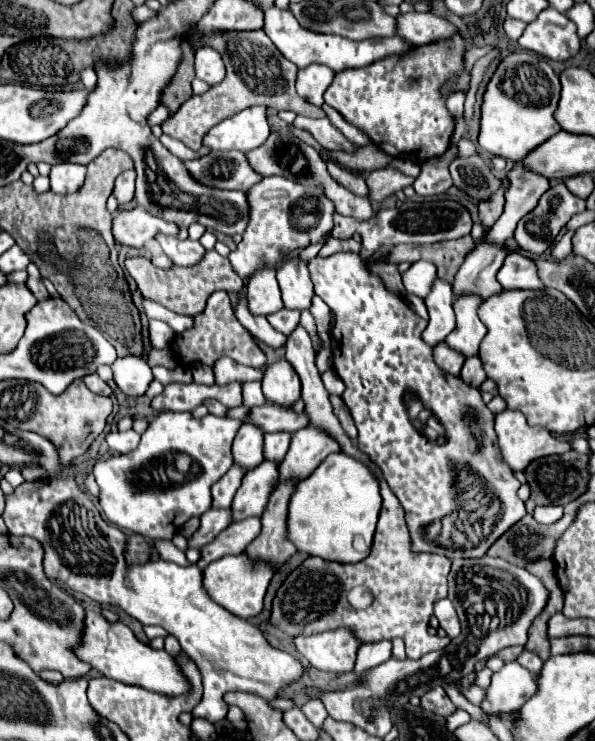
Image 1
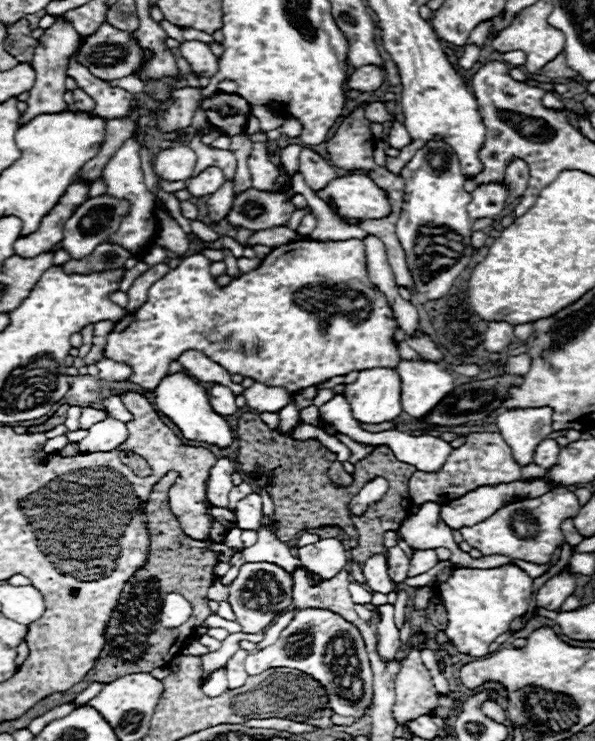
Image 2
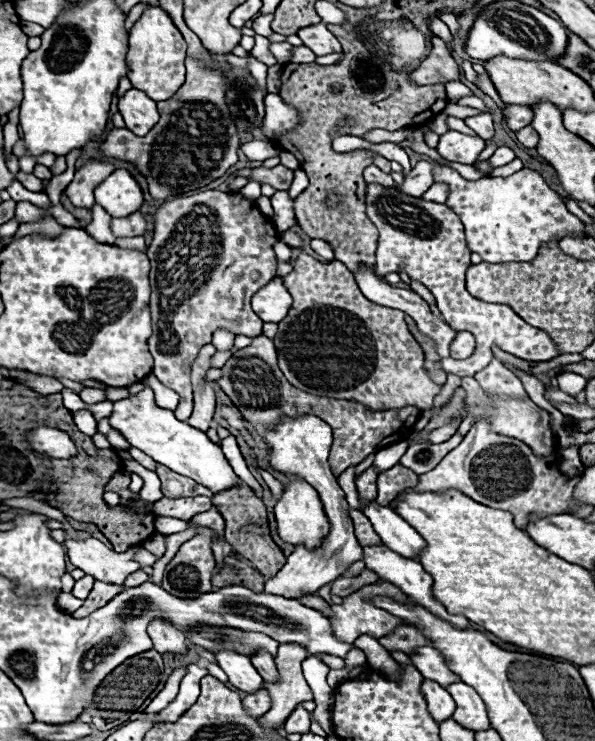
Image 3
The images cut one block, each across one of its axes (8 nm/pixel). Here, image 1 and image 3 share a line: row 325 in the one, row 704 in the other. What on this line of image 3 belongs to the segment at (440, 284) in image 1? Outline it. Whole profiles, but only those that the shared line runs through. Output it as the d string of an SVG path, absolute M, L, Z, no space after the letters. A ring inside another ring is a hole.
M424 680L422 682L422 694L428 702L428 710L430 710L432 718L438 724L440 724L440 720L448 720L452 716L452 710L456 710L456 704L454 704L452 696L448 694L448 690L442 688L434 680Z

